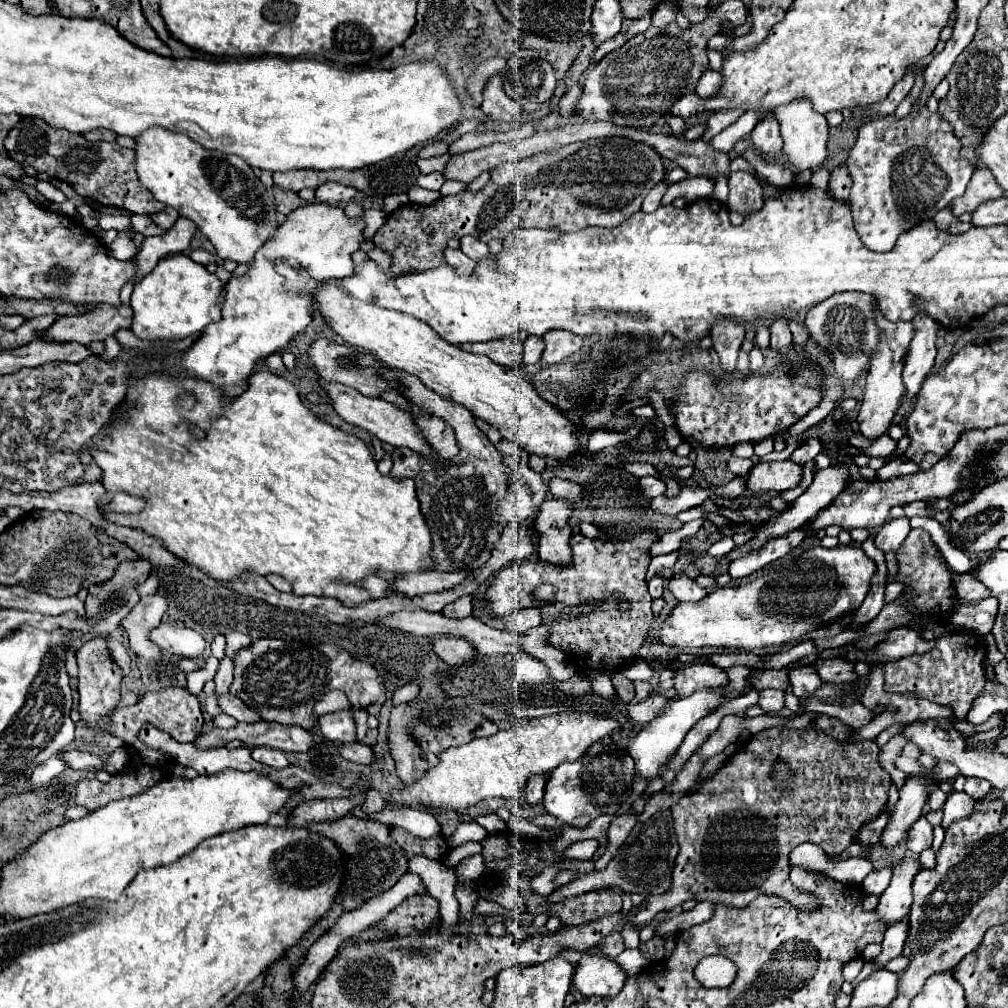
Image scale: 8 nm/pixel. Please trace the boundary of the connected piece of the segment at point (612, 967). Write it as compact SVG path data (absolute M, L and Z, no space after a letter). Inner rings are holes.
M584 953L576 963L572 985L584 997L612 997L620 993L626 973L604 955Z

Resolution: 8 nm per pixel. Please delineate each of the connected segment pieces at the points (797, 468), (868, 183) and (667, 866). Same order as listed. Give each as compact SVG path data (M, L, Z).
M792 459L786 461L772 461L772 463L758 463L748 473L748 489L752 491L784 491L794 489L802 481L802 465L796 465Z
M926 105L914 107L910 115L902 119L896 115L874 117L860 127L858 141L852 147L846 165L854 181L850 189L850 205L856 231L868 249L890 251L902 231L908 231L924 219L932 219L940 209L948 207L952 199L964 195L974 167L960 155L960 149L962 143L952 133L950 123L946 123L938 111L930 111Z
M670 809L668 811L658 811L646 823L638 823L630 831L628 839L624 841L624 845L620 847L616 857L606 865L606 869L588 873L584 877L578 877L574 881L570 881L568 885L558 887L548 897L548 901L550 903L558 903L558 901L564 901L564 899L580 895L580 893L598 891L598 889L612 889L612 887L618 887L618 889L628 891L628 893L642 893L642 895L664 893L670 887L672 867L674 867L676 855L678 855L678 843L674 839L674 817L672 817L672 811Z

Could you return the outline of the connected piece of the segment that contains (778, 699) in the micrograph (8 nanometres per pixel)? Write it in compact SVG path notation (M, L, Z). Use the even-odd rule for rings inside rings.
M772 689L760 691L760 701L758 701L758 705L760 705L764 711L778 713L778 711L784 709L784 693L782 693L782 691L772 691Z

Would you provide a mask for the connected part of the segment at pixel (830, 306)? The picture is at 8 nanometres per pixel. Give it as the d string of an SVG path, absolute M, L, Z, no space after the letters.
M848 291L842 295L832 295L830 299L818 303L806 313L804 327L808 329L810 339L814 339L816 345L830 355L834 371L844 385L856 383L858 377L868 373L870 369L870 353L876 349L880 339L880 331L876 325L876 309L878 303L874 295Z

